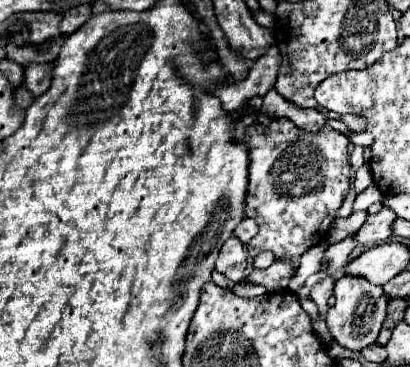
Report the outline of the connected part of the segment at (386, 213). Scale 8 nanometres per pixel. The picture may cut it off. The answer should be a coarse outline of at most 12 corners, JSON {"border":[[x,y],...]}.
{"border":[[382,206],[354,232],[358,246],[386,242],[394,212]]}

